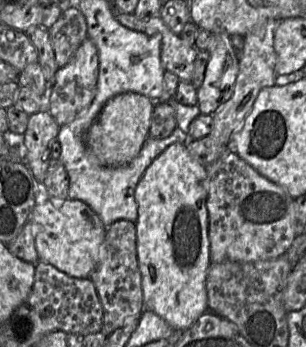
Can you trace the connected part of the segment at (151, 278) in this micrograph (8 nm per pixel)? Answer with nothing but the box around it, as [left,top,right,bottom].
[135,143,211,330]

